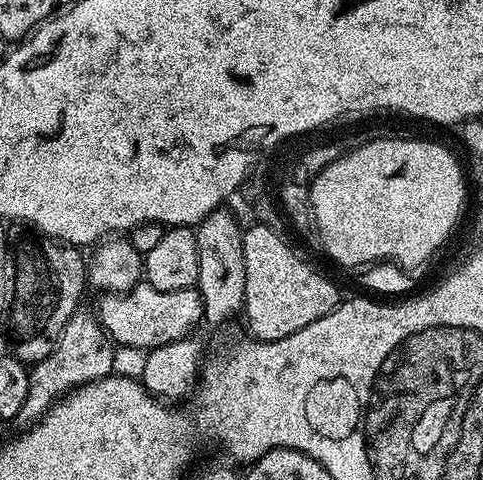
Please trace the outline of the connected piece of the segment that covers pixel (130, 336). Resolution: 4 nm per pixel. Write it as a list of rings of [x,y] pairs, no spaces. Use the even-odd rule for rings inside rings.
[[[140,281],[130,291],[119,294],[107,293],[102,298],[103,300],[99,303],[99,311],[97,310],[99,324],[103,326],[107,338],[111,340],[112,344],[120,347],[136,347],[142,351],[153,347],[164,347],[170,343],[176,343],[178,339],[188,338],[194,332],[191,330],[198,323],[204,322],[203,299],[195,287],[162,291],[161,289],[153,289],[153,285],[149,285],[145,281]]]

